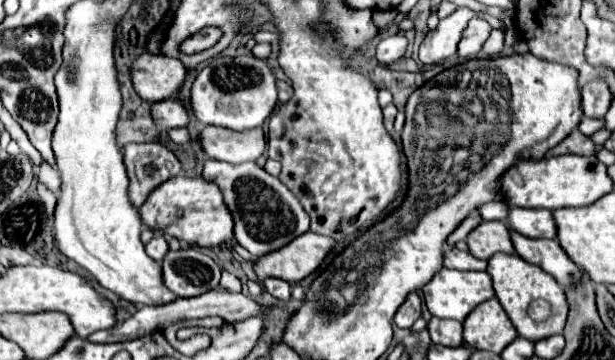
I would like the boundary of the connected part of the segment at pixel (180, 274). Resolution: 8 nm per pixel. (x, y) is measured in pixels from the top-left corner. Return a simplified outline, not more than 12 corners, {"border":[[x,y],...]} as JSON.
{"border":[[195,248],[169,250],[163,284],[175,296],[219,286],[221,266]]}

